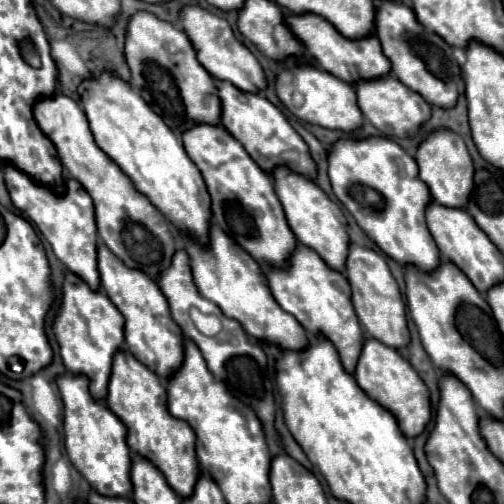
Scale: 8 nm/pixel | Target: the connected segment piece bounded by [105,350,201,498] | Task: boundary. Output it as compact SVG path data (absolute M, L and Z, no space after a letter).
M119 350L113 360L113 374L109 380L109 394L105 398L107 408L125 424L127 444L133 454L147 458L153 466L161 470L169 486L181 496L191 496L201 474L197 456L195 456L195 432L169 414L167 408L167 390L161 378L157 378L149 368L145 368L131 352Z

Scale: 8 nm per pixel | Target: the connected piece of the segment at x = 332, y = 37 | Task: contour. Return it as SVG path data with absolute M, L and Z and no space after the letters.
M317 14L287 16L287 24L293 30L293 34L305 44L309 58L313 58L329 74L333 74L349 84L357 84L359 80L375 80L375 78L387 76L391 72L389 58L383 54L383 48L375 36L347 40L333 28L333 24L329 24L325 18L321 18Z

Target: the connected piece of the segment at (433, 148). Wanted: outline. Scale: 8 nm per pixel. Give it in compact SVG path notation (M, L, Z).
M449 130L433 132L425 142L421 142L417 150L417 164L419 164L419 178L429 186L433 202L447 206L447 208L465 208L473 190L473 160L467 152L463 138Z

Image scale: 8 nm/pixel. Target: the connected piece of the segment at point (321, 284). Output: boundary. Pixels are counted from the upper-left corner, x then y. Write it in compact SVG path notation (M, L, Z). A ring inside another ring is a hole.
M299 244L297 250L291 254L285 270L271 268L267 272L267 282L269 282L269 288L271 288L277 304L285 312L293 314L311 336L321 336L321 338L327 338L329 342L333 342L333 346L337 348L337 352L341 356L343 368L349 374L353 374L361 348L363 348L363 342L365 342L365 334L361 330L359 318L351 304L351 288L349 288L347 278L341 272L331 270L319 258L317 252Z

